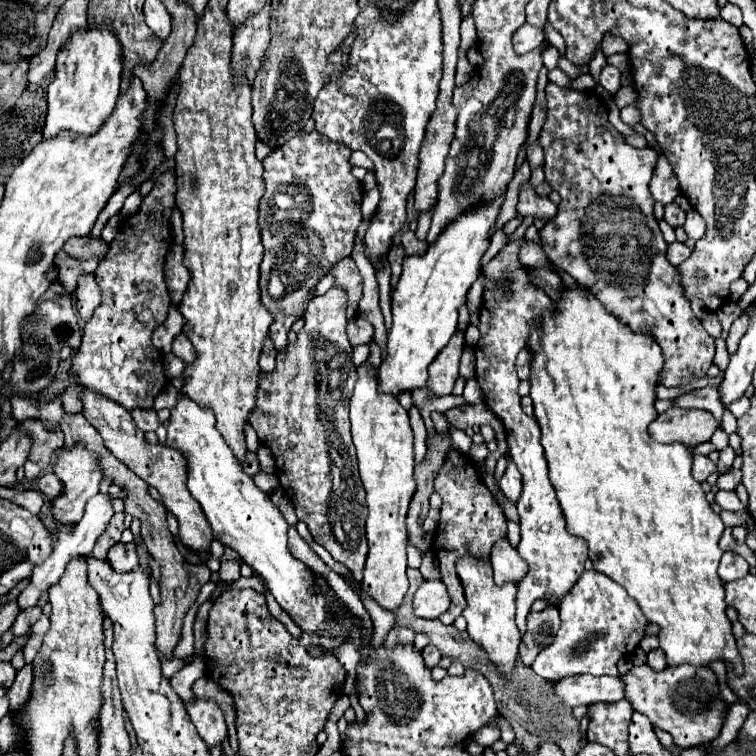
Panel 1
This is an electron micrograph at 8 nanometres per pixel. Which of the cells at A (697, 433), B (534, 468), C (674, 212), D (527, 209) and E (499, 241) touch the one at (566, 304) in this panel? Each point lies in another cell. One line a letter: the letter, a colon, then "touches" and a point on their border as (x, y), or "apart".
A: touches (659, 441)
B: touches (555, 491)
C: apart
D: apart
E: apart

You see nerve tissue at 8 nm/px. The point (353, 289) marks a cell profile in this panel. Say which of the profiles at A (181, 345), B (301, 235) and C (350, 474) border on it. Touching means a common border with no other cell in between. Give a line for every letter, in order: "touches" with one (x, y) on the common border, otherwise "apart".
A: apart
B: touches (338, 261)
C: touches (347, 298)

